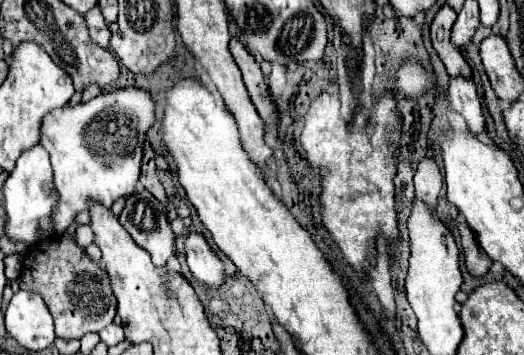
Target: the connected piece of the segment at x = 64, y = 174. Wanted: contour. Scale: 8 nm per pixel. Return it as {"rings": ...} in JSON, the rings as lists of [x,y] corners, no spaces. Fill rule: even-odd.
{"rings":[[[127,87],[127,89],[105,91],[105,93],[97,95],[95,99],[91,99],[85,105],[79,103],[75,107],[55,109],[43,119],[41,145],[51,155],[53,185],[55,185],[55,191],[59,195],[59,203],[57,203],[57,207],[53,211],[53,215],[51,215],[57,235],[61,235],[73,223],[75,215],[83,211],[83,203],[87,203],[89,199],[95,199],[101,205],[111,207],[115,199],[133,193],[135,183],[139,179],[145,131],[153,123],[153,111],[155,111],[155,103],[143,89]]]}

